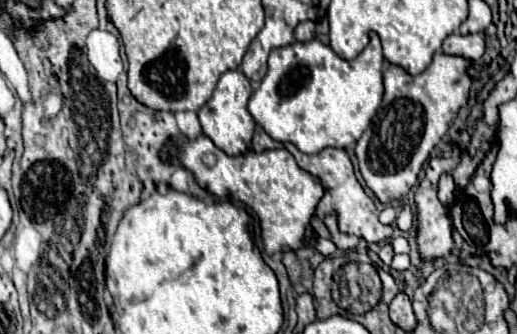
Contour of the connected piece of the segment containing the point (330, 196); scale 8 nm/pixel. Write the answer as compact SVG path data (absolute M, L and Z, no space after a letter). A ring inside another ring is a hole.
M255 127L255 135L251 139L251 149L261 153L265 149L287 149L291 151L291 155L295 157L297 165L313 175L317 175L323 183L323 189L325 189L325 195L323 199L317 203L317 213L321 215L331 215L335 213L337 215L337 223L339 223L339 231L343 233L349 233L349 235L355 235L355 237L361 237L365 239L367 243L381 243L381 241L387 241L391 239L391 233L393 233L393 227L391 225L383 225L379 223L377 215L377 207L375 203L371 201L371 197L363 191L363 187L359 185L357 177L355 177L355 171L353 171L353 163L349 159L349 155L345 153L345 149L337 149L337 147L327 147L323 149L321 153L317 155L307 155L307 153L301 153L293 143L279 143L275 139L271 139L263 127Z

